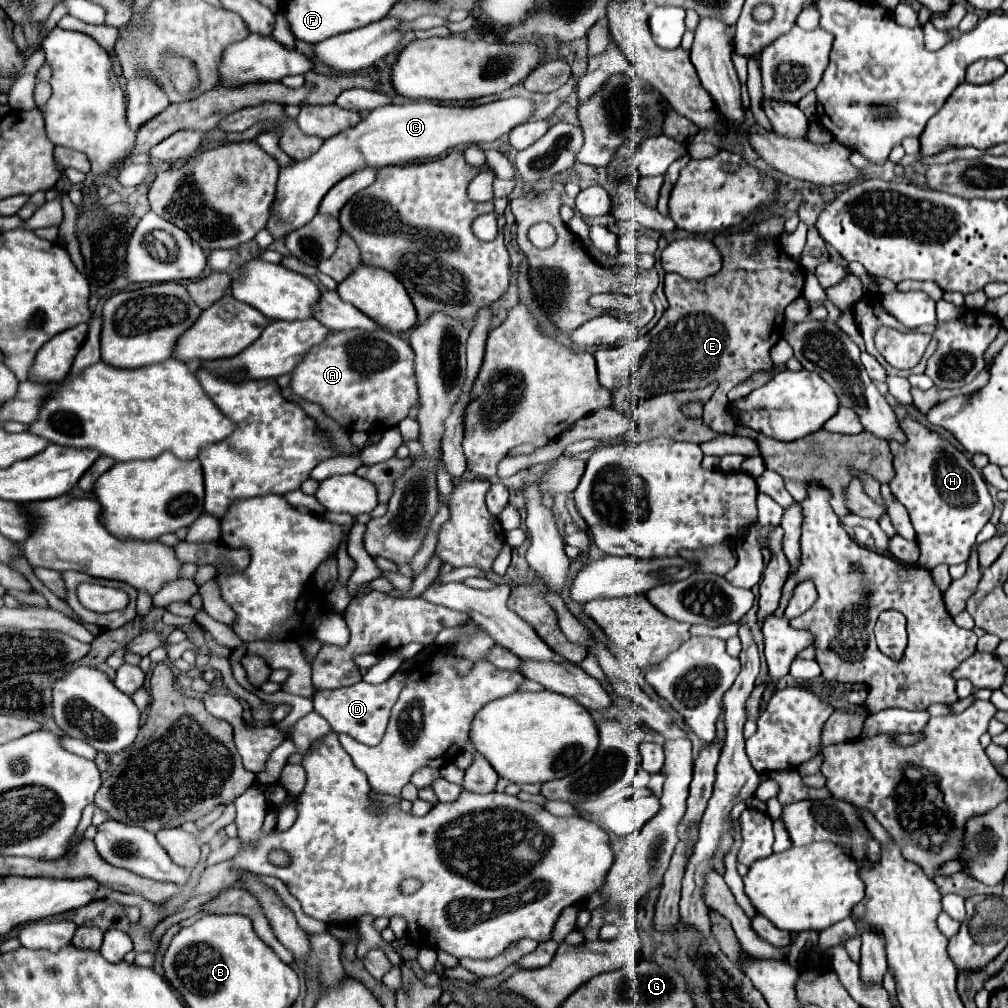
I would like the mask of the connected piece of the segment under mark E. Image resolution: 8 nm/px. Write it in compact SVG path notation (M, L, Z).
M772 217L772 219L768 219L768 221L760 223L760 225L754 225L752 231L748 231L748 233L736 233L736 235L724 235L724 233L720 233L720 235L716 235L712 241L714 241L714 245L720 249L720 255L722 255L722 269L720 269L720 273L716 273L716 275L712 275L712 277L706 277L704 281L688 281L688 279L680 277L680 275L676 275L676 273L666 273L666 279L664 279L664 293L666 293L666 299L668 299L668 305L670 305L670 307L664 311L664 315L662 315L662 319L658 321L658 325L656 325L654 329L650 329L644 337L638 337L638 339L634 339L634 341L630 341L630 343L626 343L626 345L622 345L622 347L598 349L598 353L594 355L594 357L598 359L598 361L596 361L596 363L598 363L598 379L600 379L600 383L602 383L604 387L608 387L608 389L612 391L614 409L626 411L626 409L630 409L632 405L636 405L640 399L646 399L646 397L652 397L652 395L672 393L672 391L676 391L676 389L680 389L680 387L682 387L682 389L704 387L704 385L708 385L710 381L718 381L718 389L714 391L714 397L706 403L706 417L704 417L704 421L706 421L706 425L708 425L712 431L716 431L716 433L734 435L736 425L734 425L734 419L730 417L730 413L726 411L726 405L728 405L728 403L726 403L726 393L728 393L732 387L736 387L738 383L742 383L748 375L752 375L752 373L756 373L756 371L772 369L770 349L772 349L772 345L776 345L776 343L780 341L782 327L784 327L784 315L782 315L782 313L784 313L786 305L790 305L798 295L802 295L802 287L804 287L804 271L802 271L802 267L796 265L796 263L780 249L778 243L766 243L766 245L760 243L764 237L782 235L782 231L784 231L784 217Z

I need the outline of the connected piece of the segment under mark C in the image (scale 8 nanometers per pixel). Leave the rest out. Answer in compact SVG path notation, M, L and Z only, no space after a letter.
M522 97L500 99L500 101L492 101L492 103L478 105L478 107L448 107L448 105L438 105L438 103L432 103L432 101L430 103L428 101L414 101L414 103L406 103L406 105L378 107L374 111L370 111L368 117L364 117L356 127L346 129L344 133L326 139L324 145L320 147L320 151L314 153L312 157L308 157L304 161L296 161L294 165L290 165L286 169L280 169L276 199L274 199L274 205L272 205L272 211L270 211L270 219L266 223L266 231L274 239L284 239L288 233L304 227L316 215L322 197L340 179L344 179L346 175L356 173L364 165L370 165L370 167L406 165L406 163L416 163L416 161L438 159L446 149L452 149L452 147L458 147L458 145L468 147L468 145L496 141L498 137L502 137L504 133L514 129L516 125L528 121L532 117L532 111L534 111L534 105L528 99L522 99Z

